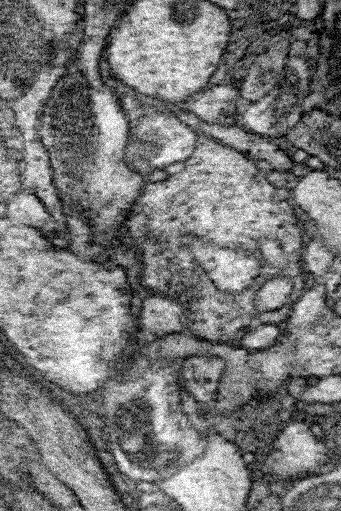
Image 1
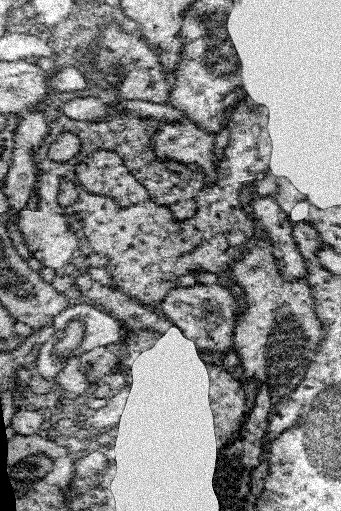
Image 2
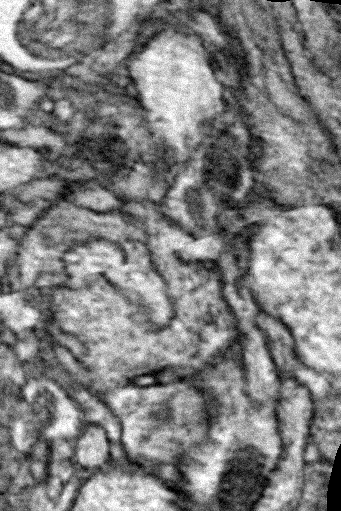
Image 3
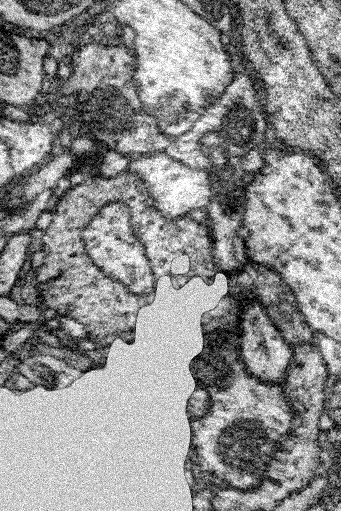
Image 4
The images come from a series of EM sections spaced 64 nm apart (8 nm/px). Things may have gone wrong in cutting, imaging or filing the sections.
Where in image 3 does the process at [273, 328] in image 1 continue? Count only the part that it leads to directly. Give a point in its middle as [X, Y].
[86, 196]

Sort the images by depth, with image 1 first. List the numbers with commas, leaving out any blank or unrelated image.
1, 2, 3, 4

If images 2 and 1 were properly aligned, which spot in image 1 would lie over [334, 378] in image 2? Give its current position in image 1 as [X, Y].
[21, 91]

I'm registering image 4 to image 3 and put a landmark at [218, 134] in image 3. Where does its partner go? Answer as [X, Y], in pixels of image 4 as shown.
[228, 83]

